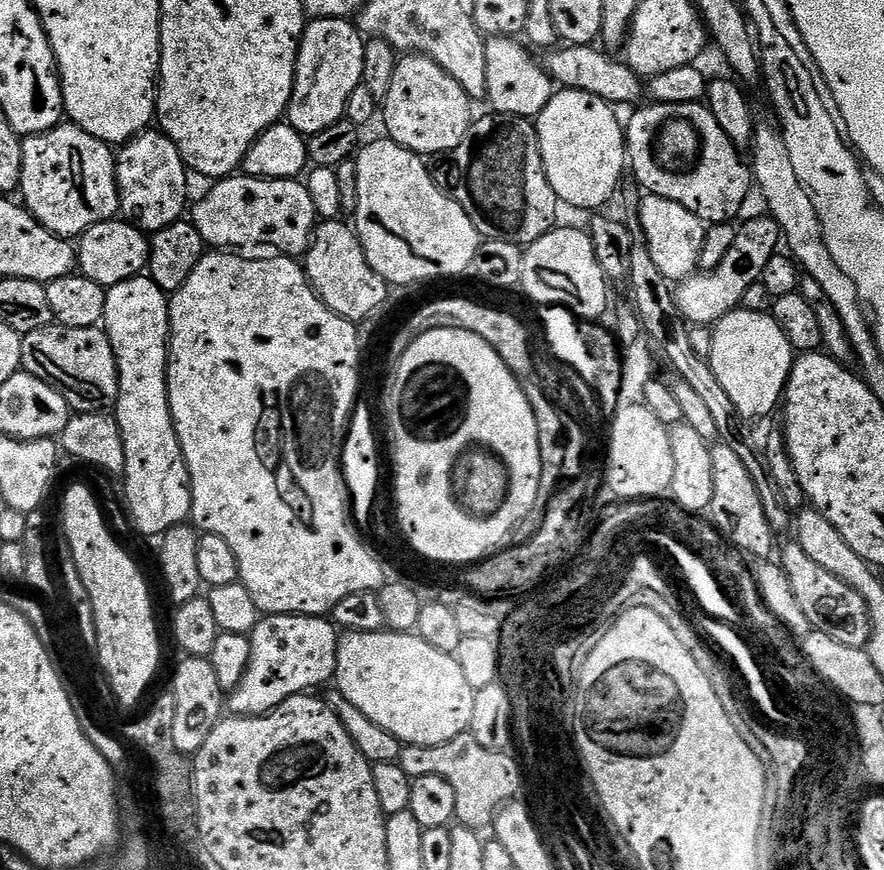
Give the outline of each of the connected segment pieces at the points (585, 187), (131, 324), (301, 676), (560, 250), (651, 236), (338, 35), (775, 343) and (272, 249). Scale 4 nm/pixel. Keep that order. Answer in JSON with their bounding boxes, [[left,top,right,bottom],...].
[[535,88,626,210],[102,275,192,538],[226,614,341,716],[522,226,610,322],[639,195,705,282],[286,16,365,138],[710,310,794,422],[190,174,318,258]]

